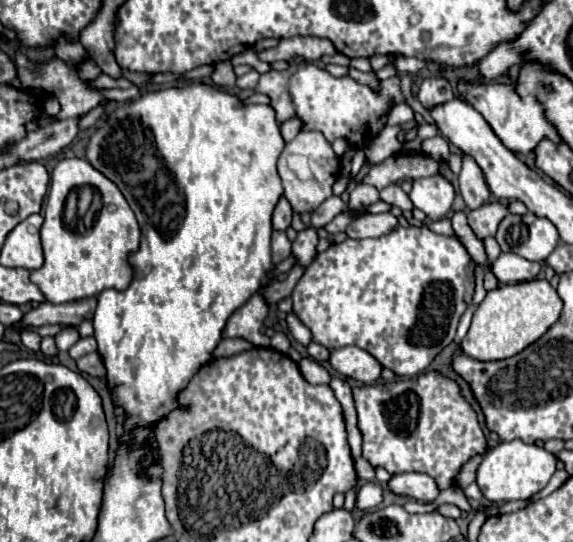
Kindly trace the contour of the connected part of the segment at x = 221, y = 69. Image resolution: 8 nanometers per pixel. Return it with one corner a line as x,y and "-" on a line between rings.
230,61
219,62
215,64
215,71
211,75
212,82
224,89
231,89
235,86
236,75
233,70
233,65

